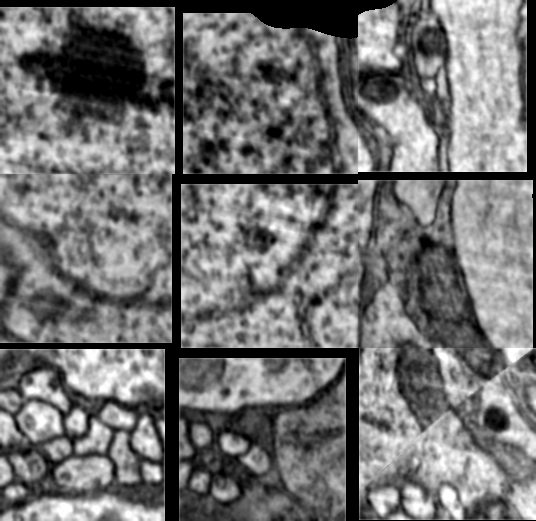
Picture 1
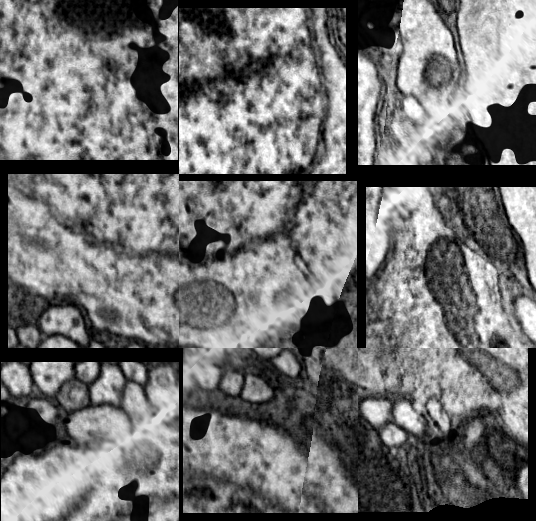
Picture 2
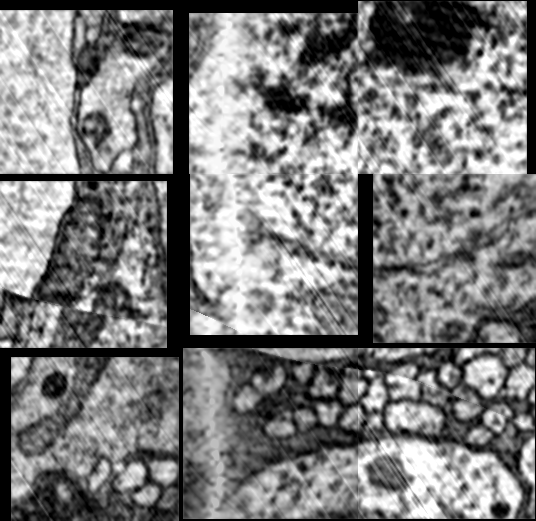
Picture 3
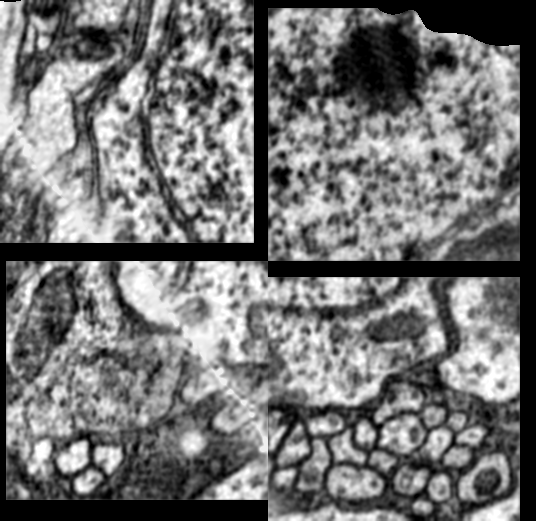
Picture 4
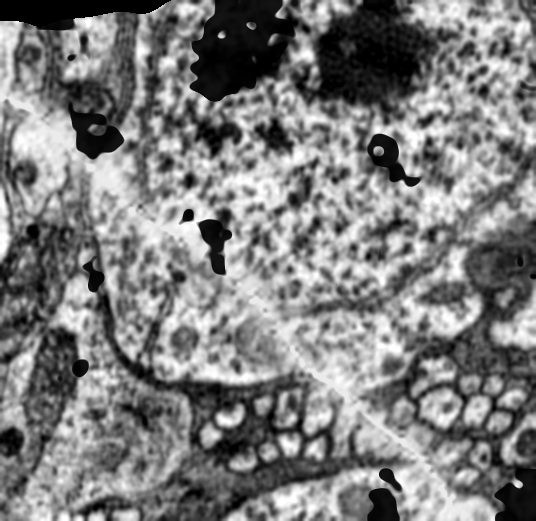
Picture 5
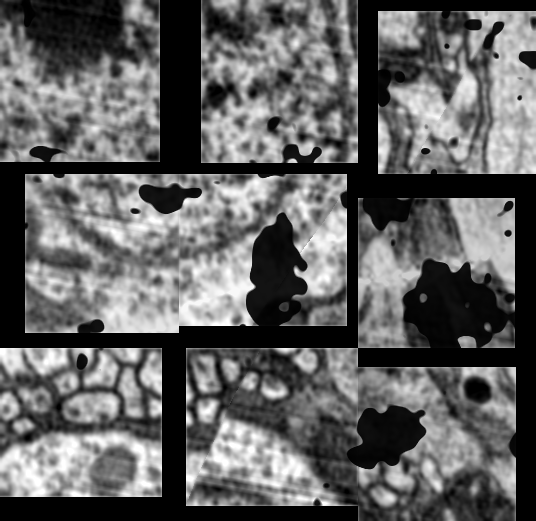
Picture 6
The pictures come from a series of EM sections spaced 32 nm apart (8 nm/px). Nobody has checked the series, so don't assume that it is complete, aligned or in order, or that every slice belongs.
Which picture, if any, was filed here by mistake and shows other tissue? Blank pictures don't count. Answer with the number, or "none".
none

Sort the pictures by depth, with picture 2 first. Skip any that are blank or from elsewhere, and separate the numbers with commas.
2, 3, 5, 6, 1, 4

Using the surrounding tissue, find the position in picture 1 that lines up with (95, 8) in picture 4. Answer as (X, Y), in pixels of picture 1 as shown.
(379, 49)

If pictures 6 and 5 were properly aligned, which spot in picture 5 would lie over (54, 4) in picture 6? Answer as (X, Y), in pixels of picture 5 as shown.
(388, 41)

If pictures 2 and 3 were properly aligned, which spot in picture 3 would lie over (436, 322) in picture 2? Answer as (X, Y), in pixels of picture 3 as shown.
(116, 361)

